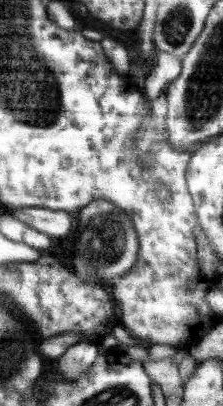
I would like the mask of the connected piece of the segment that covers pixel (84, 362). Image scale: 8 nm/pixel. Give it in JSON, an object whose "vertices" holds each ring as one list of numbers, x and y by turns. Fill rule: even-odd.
{"vertices":[[77,342,69,347,59,358,57,370,63,378,73,382,81,372,85,372,101,353,100,345,91,342]]}

